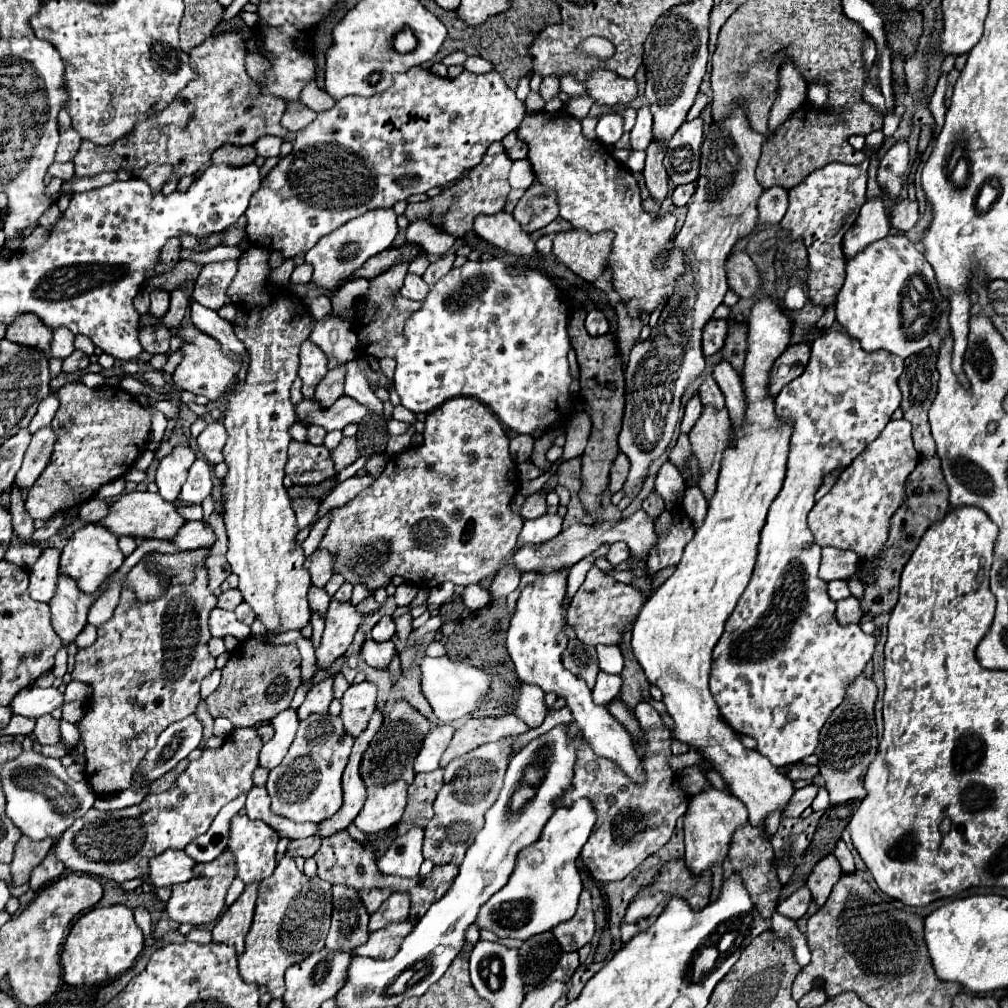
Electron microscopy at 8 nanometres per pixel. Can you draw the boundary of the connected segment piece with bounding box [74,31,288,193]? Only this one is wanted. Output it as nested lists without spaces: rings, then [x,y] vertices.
[[[238,31],[214,35],[188,55],[198,77],[190,81],[164,111],[138,123],[134,131],[118,143],[94,147],[94,143],[82,141],[74,157],[78,177],[94,177],[104,171],[122,169],[132,177],[144,179],[154,193],[160,193],[164,183],[174,175],[182,179],[202,173],[210,163],[210,155],[226,143],[244,147],[252,145],[262,135],[288,135],[288,129],[280,125],[286,103],[262,93],[262,87],[250,79],[246,73],[246,41]]]

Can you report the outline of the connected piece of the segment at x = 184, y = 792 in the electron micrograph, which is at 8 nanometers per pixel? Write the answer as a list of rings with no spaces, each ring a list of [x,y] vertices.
[[[256,727],[234,729],[222,747],[204,749],[200,759],[190,761],[168,791],[146,795],[142,803],[118,811],[98,811],[92,807],[54,843],[56,859],[70,871],[90,873],[116,883],[146,875],[150,857],[166,849],[184,849],[196,835],[208,831],[226,803],[254,787],[252,773],[258,767],[260,749],[262,737]]]

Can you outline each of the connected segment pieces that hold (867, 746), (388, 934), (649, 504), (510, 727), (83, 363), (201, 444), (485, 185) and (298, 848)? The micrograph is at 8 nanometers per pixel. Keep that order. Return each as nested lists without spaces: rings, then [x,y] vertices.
[[[864,673],[858,675],[858,679],[846,687],[846,699],[832,711],[830,719],[826,719],[820,731],[820,741],[814,753],[818,755],[820,775],[826,781],[826,789],[830,793],[832,805],[866,797],[866,791],[862,787],[864,775],[878,747],[876,723],[874,723],[874,701],[876,701],[876,683]]]
[[[410,921],[402,923],[392,923],[384,929],[378,929],[370,933],[370,939],[356,949],[358,955],[374,957],[374,959],[390,959],[392,955],[398,953],[398,947],[402,945],[402,939],[412,931]]]
[[[652,493],[644,503],[642,503],[642,509],[650,515],[650,517],[658,517],[662,511],[664,511],[664,501],[662,501],[662,497],[658,495],[658,493]]]
[[[512,713],[502,717],[482,717],[482,719],[472,717],[462,727],[456,729],[450,747],[442,755],[442,767],[446,767],[452,759],[476,749],[478,745],[498,741],[502,737],[516,737],[526,729],[528,725]]]
[[[74,351],[70,357],[66,357],[64,359],[64,365],[62,365],[62,371],[64,373],[72,373],[72,371],[82,371],[82,369],[86,369],[90,365],[90,361],[88,361],[88,355],[86,353],[82,353],[82,351]]]
[[[208,423],[208,427],[198,435],[198,449],[200,453],[206,457],[208,463],[216,465],[220,461],[224,461],[222,449],[226,443],[226,429],[222,423]]]
[[[492,143],[486,151],[486,155],[482,157],[482,161],[472,167],[468,171],[468,175],[464,175],[462,179],[458,179],[458,183],[450,185],[450,189],[444,189],[440,195],[430,197],[422,203],[408,203],[404,215],[410,223],[414,221],[428,221],[434,227],[438,227],[440,231],[460,239],[464,237],[468,231],[472,231],[472,223],[478,215],[494,215],[498,211],[504,209],[506,205],[506,197],[510,193],[510,183],[508,183],[508,173],[510,173],[510,157],[506,155],[502,143]]]
[[[314,835],[314,837],[300,839],[300,841],[290,841],[290,843],[288,843],[288,851],[290,851],[292,857],[298,857],[298,855],[302,855],[302,857],[312,857],[312,855],[318,851],[320,841],[322,841],[322,839],[318,839],[316,835]]]

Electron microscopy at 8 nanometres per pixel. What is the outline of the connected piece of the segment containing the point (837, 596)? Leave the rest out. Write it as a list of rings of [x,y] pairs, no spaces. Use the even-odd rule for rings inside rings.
[[[830,581],[828,583],[828,595],[832,601],[840,601],[850,597],[850,589],[848,589],[848,581]]]

